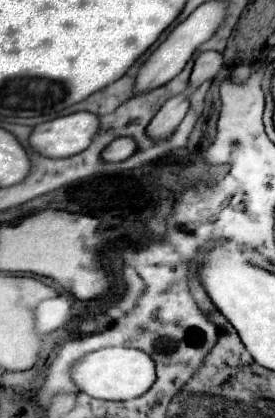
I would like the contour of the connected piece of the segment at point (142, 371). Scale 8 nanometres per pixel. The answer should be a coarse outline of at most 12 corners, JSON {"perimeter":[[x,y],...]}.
{"perimeter":[[101,348],[71,366],[79,392],[133,400],[155,382],[137,348]]}

